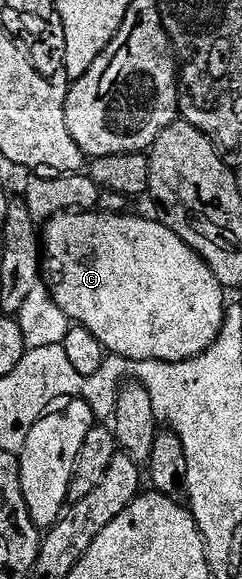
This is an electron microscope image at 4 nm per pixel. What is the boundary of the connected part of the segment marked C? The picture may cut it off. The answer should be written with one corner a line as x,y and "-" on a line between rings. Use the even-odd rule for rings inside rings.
103,191
100,196
100,212
61,212
43,227
42,230
42,250
46,255
46,282
52,289
52,296
44,284
36,285
30,291
28,299
22,305
18,315
18,321
22,328
24,344
27,349
40,347
50,347
63,345
66,356
69,357
70,364
77,369
78,374
83,378
96,375
104,363
106,351
102,345
108,349
109,355
117,358
129,358
135,362
185,362
191,358
197,358
199,354
206,352
224,327
226,315
224,315
224,293
225,287
221,285
219,277
208,266
208,263
200,257
194,250
189,250
188,246
169,226
165,226
163,221
151,222
148,218
131,218
128,214
120,214
132,205
132,200
120,193
-
68,318
73,318
76,322
81,322
84,328
74,328
68,333

